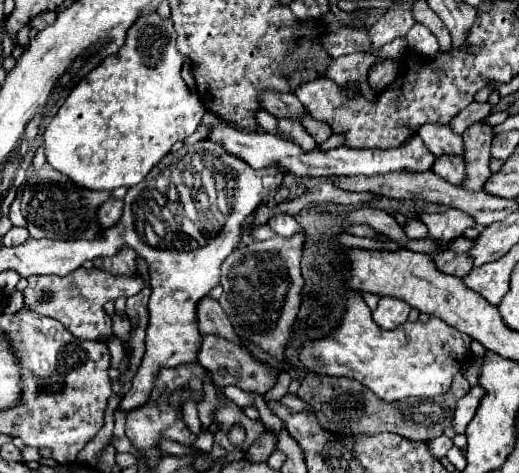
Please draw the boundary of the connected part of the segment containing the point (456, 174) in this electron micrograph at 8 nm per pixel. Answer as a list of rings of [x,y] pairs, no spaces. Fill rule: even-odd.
[[[441,156],[433,164],[433,172],[441,176],[443,180],[451,182],[453,186],[463,186],[463,180],[467,178],[465,174],[465,162],[461,156]]]

